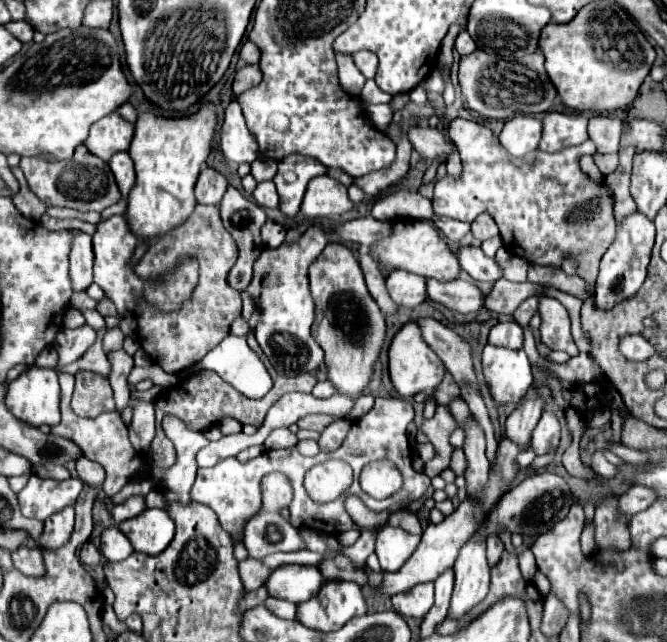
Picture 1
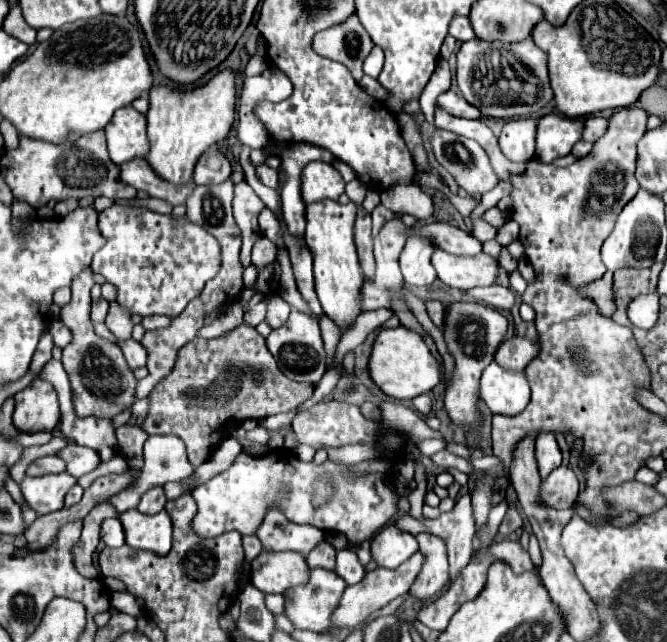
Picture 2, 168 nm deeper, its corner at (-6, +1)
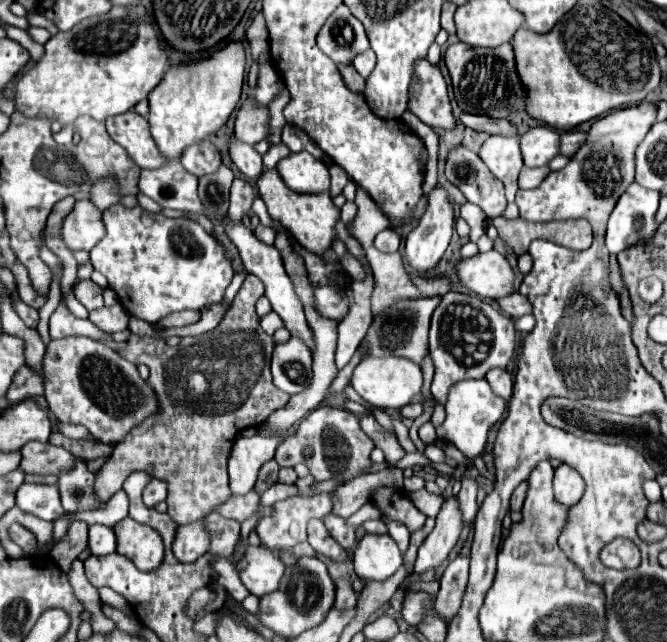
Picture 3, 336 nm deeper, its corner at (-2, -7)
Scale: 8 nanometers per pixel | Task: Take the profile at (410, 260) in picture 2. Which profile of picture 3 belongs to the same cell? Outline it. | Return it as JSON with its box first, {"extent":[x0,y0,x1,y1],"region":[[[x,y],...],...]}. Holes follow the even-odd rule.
{"extent":[406,186,456,272],"region":[[[436,186],[424,198],[426,198],[426,208],[424,208],[416,228],[408,234],[408,240],[406,240],[406,260],[414,272],[428,272],[430,268],[434,268],[438,264],[438,260],[442,258],[442,254],[446,252],[446,248],[450,244],[450,236],[454,232],[454,220],[456,220],[452,202],[444,188]]]}

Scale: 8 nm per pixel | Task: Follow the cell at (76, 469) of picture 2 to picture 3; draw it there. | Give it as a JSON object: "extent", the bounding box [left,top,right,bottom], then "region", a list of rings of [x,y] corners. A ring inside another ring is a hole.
{"extent":[20,442,74,476],"region":[[[28,442],[24,448],[20,448],[20,454],[22,454],[20,470],[26,474],[60,476],[62,470],[68,470],[74,464],[74,456],[68,450],[64,450],[60,446],[52,446],[50,442],[46,442],[46,444]]]}

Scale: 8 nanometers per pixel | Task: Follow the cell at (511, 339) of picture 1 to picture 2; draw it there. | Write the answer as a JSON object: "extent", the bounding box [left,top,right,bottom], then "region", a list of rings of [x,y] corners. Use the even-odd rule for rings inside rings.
{"extent":[494,336,540,370],"region":[[[512,336],[498,346],[494,360],[508,370],[524,370],[538,354],[540,346],[534,340],[526,336]]]}

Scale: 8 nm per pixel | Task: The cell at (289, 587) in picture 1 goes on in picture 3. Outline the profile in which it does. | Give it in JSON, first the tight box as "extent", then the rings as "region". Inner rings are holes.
{"extent":[238,544,284,598],"region":[[[248,544],[242,558],[238,560],[238,574],[250,594],[260,598],[268,592],[274,592],[276,584],[280,584],[284,564],[268,548]]]}

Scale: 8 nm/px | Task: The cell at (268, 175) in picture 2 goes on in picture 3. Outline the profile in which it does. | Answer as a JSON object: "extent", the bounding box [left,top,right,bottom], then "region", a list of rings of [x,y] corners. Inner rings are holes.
{"extent":[228,134,264,180],"region":[[[234,134],[230,136],[230,142],[228,142],[228,152],[230,152],[230,158],[234,162],[234,166],[246,174],[250,180],[254,180],[256,176],[260,176],[264,164],[262,164],[262,156],[254,150],[254,146],[246,144],[246,142],[240,142]]]}

